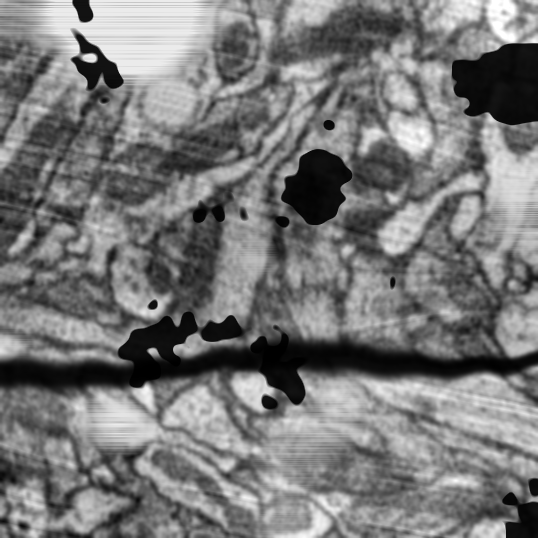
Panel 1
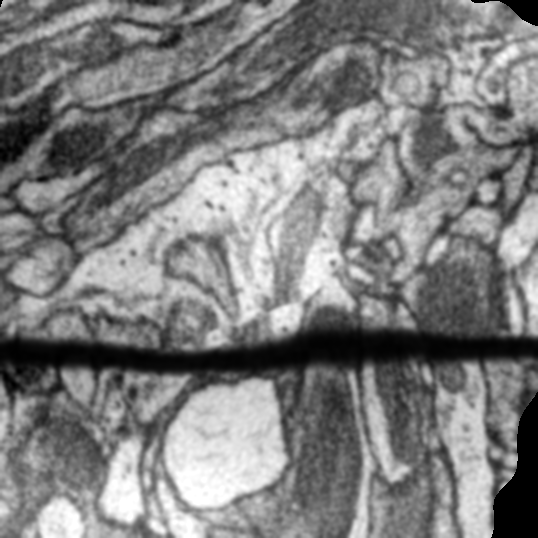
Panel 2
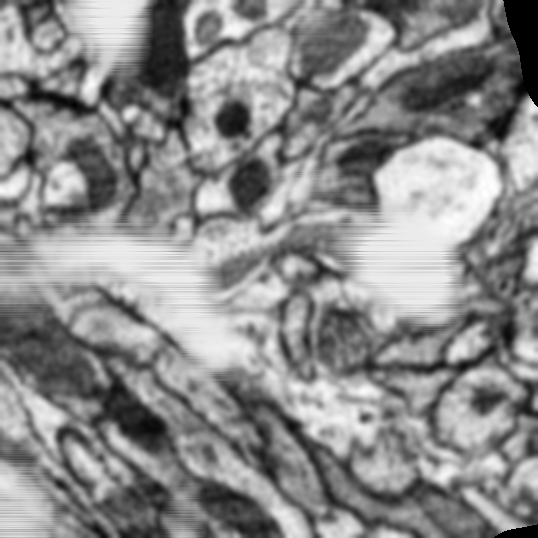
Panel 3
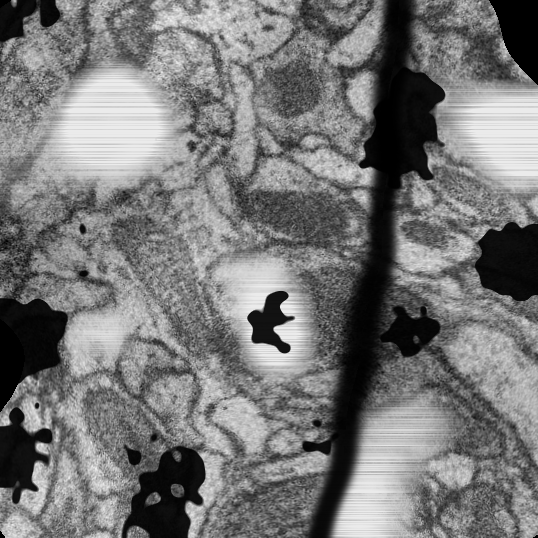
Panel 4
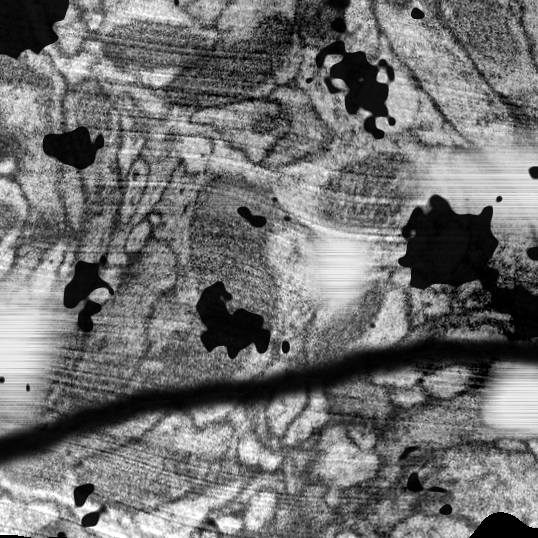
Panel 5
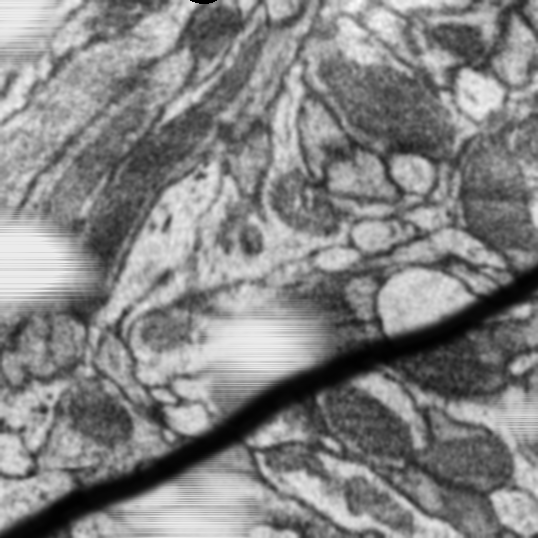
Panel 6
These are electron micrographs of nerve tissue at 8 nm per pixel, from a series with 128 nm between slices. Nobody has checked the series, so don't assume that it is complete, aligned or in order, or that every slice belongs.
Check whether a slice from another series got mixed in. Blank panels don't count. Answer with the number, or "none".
none

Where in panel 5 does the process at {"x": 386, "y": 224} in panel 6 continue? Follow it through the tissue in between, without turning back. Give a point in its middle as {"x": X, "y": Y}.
{"x": 135, "y": 183}

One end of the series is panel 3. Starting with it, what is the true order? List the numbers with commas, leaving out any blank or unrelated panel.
3, 2, 6, 4, 5, 1

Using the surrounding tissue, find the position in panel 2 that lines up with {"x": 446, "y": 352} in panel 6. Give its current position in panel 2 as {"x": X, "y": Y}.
{"x": 323, "y": 465}

